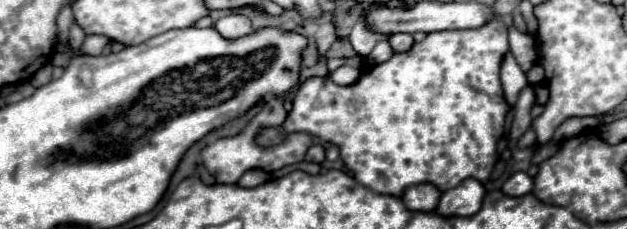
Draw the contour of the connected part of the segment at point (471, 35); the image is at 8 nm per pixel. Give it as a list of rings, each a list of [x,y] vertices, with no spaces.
[[[490,21],[490,25],[482,25],[482,29],[454,29],[454,31],[428,33],[426,39],[420,43],[414,43],[410,47],[410,51],[394,53],[388,61],[374,65],[368,71],[362,71],[358,81],[352,85],[336,85],[330,77],[308,77],[304,83],[298,85],[298,89],[294,93],[292,109],[290,109],[286,121],[276,127],[262,127],[258,131],[258,135],[254,137],[254,141],[260,147],[274,147],[274,145],[280,145],[282,141],[286,141],[286,137],[290,133],[310,133],[314,137],[320,137],[322,141],[328,141],[340,149],[340,157],[342,157],[344,165],[354,173],[354,179],[374,193],[400,195],[404,187],[418,185],[418,183],[432,183],[440,191],[448,191],[448,189],[460,185],[464,179],[476,179],[480,183],[486,183],[492,173],[492,167],[496,163],[496,143],[498,143],[498,137],[502,135],[504,117],[508,111],[508,103],[504,101],[500,75],[498,75],[500,63],[502,63],[502,57],[506,51],[508,51],[508,29],[506,29],[504,21]]]

